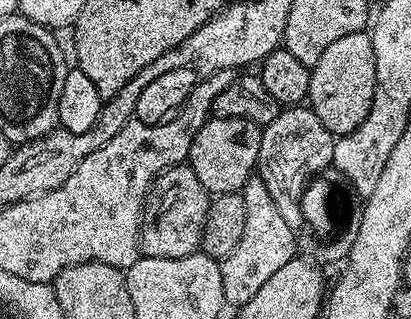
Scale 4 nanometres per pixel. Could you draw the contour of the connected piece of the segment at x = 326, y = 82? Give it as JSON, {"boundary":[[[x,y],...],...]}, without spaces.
{"boundary":[[[367,31],[346,34],[346,38],[338,38],[338,42],[331,46],[318,58],[318,62],[311,65],[312,77],[310,78],[310,90],[308,91],[307,103],[312,112],[318,114],[322,126],[330,130],[333,137],[339,138],[358,130],[370,114],[370,102],[374,102],[374,90],[376,89],[376,67],[374,66],[374,46],[371,35]]]}

